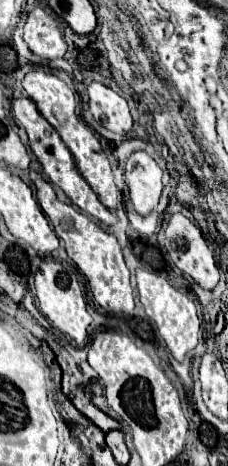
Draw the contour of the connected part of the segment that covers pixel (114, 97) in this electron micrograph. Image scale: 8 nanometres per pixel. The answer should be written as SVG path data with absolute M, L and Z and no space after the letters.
M90 83L88 85L88 105L94 119L106 127L108 131L128 135L132 129L132 115L130 107L124 97L120 97L116 91L102 83Z

